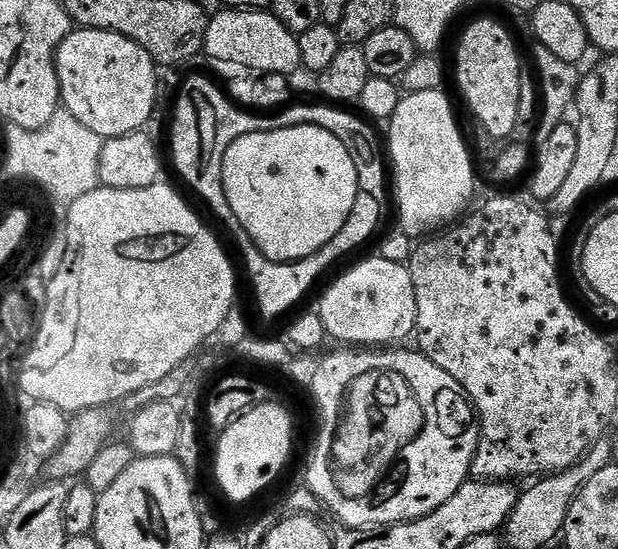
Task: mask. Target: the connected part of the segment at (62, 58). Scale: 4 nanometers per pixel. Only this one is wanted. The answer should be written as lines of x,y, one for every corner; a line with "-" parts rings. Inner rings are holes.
74,28
57,49
57,78
61,88
60,104
64,112
75,115
83,127
95,131
103,139
122,137
146,128
157,105
157,72
159,66
139,43
106,29

